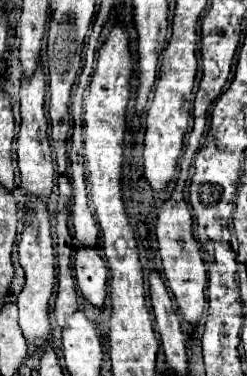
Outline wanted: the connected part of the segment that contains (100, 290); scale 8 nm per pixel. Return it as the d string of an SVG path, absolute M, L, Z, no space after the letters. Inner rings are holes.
M77 248L73 270L81 294L93 306L103 306L107 296L107 266L101 254L95 248Z

